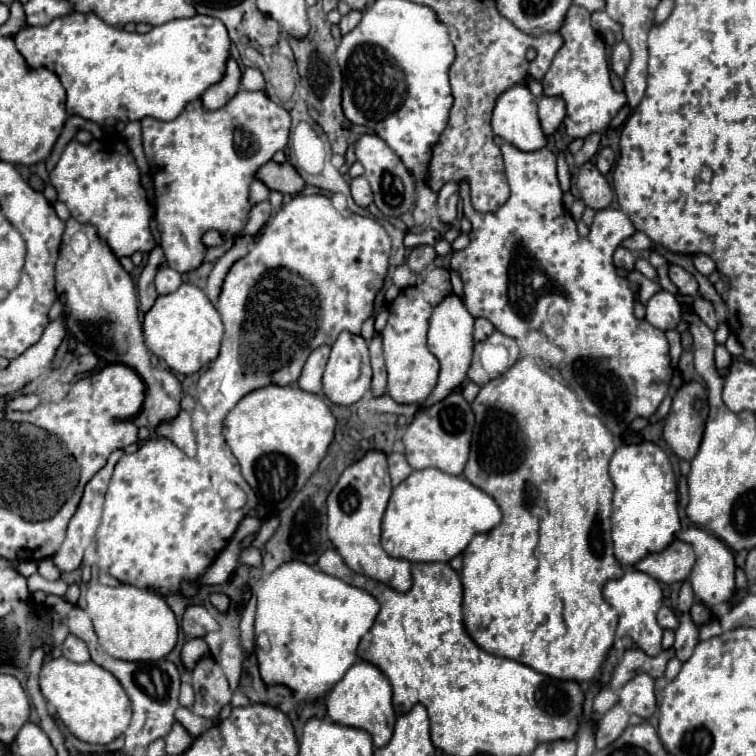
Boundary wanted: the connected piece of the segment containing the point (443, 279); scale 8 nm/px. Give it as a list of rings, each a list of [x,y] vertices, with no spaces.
[[[433,267],[431,271],[427,271],[425,281],[423,281],[423,285],[421,285],[421,291],[423,291],[425,299],[427,299],[433,307],[439,305],[447,295],[453,293],[451,281],[449,281],[449,269]]]

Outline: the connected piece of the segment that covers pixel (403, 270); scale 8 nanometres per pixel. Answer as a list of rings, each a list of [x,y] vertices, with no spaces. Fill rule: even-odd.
[[[403,263],[395,269],[393,273],[393,283],[399,287],[399,289],[405,289],[405,287],[413,287],[417,281],[417,275]]]

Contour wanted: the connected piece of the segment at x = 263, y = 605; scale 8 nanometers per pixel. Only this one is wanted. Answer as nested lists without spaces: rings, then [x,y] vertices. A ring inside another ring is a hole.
[[[287,561],[269,573],[259,587],[255,589],[257,597],[257,619],[255,619],[255,635],[267,633],[271,648],[268,651],[255,649],[259,661],[259,673],[265,685],[285,685],[293,691],[297,703],[309,703],[322,698],[333,689],[337,681],[347,673],[347,669],[357,661],[357,645],[359,639],[371,629],[379,603],[367,591],[347,585],[345,581],[321,573],[319,569],[303,563],[303,561]]]

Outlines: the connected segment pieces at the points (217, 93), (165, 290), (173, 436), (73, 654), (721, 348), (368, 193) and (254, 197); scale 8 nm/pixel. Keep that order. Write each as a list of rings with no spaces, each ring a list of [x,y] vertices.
[[[229,59],[227,61],[227,71],[225,71],[225,77],[211,85],[203,95],[201,95],[201,101],[205,105],[205,109],[213,111],[213,109],[221,109],[241,87],[239,83],[241,79],[241,71],[239,71],[239,65],[235,63],[235,59]]]
[[[163,265],[157,275],[155,275],[155,287],[157,287],[157,293],[159,295],[169,295],[173,291],[177,291],[177,287],[183,283],[183,277],[181,273],[177,273],[175,269]]]
[[[179,411],[179,415],[173,421],[163,421],[157,425],[157,435],[173,441],[179,449],[183,449],[189,457],[195,453],[195,435],[191,427],[191,415],[187,411]]]
[[[69,635],[63,645],[63,657],[67,657],[69,661],[75,661],[75,663],[85,663],[85,661],[91,661],[91,655],[89,655],[89,649],[85,645],[85,641],[81,641],[79,637],[75,635]]]
[[[717,345],[717,349],[715,349],[715,365],[717,365],[719,369],[725,369],[725,367],[731,365],[731,361],[733,361],[733,357],[731,357],[731,353],[725,349],[725,345]]]
[[[355,177],[351,181],[351,195],[359,207],[369,207],[373,203],[373,191],[365,177]]]
[[[255,179],[253,183],[251,183],[251,193],[249,193],[249,201],[255,205],[255,203],[261,203],[261,201],[265,201],[269,197],[269,189],[259,181],[259,179]]]

